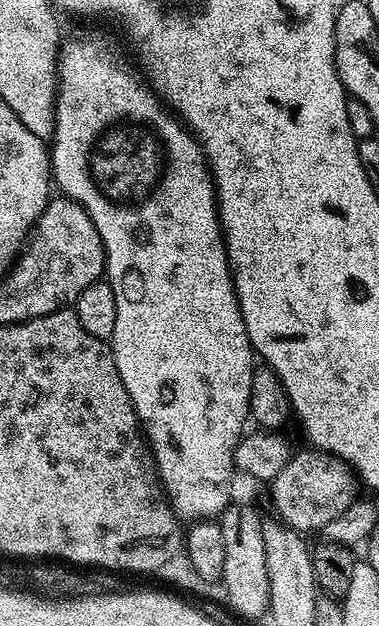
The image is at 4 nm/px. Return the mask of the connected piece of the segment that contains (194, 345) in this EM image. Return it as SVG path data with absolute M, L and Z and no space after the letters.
M90 32L87 36L74 36L71 40L61 41L57 55L54 130L52 143L48 148L50 174L53 187L57 191L59 188L62 191L59 193L65 199L75 200L83 208L92 220L92 226L96 226L96 234L100 234L102 239L106 254L104 279L112 286L112 294L116 294L116 330L112 337L116 370L120 370L124 390L128 390L128 398L132 398L138 423L144 426L144 435L157 465L158 478L165 495L169 503L176 506L177 515L183 521L209 521L211 518L221 517L222 511L232 500L230 483L235 476L234 451L244 435L246 422L248 424L249 392L252 390L256 369L256 353L250 346L242 311L236 298L230 260L226 256L226 242L222 238L222 223L218 221L218 197L214 190L214 178L210 175L210 165L206 162L202 145L177 115L163 104L161 98L140 75L139 69L135 68L118 53L117 42L102 32Z

